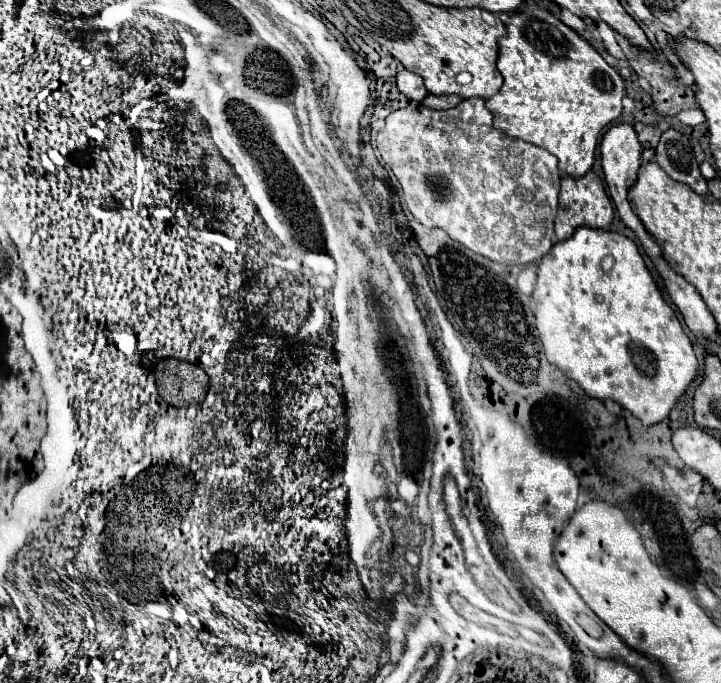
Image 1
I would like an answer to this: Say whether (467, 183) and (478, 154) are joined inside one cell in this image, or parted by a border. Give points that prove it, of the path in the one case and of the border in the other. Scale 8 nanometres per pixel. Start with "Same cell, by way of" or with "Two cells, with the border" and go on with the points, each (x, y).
Same cell, by way of (474, 175)

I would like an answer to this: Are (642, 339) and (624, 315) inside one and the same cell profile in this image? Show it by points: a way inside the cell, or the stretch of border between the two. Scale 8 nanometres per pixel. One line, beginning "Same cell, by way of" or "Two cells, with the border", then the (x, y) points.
Same cell, by way of (633, 329)

